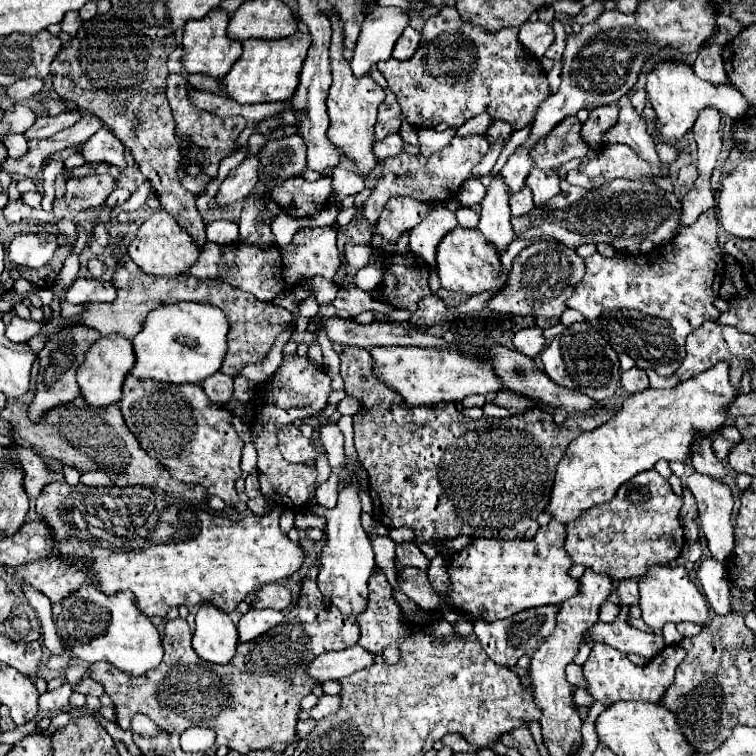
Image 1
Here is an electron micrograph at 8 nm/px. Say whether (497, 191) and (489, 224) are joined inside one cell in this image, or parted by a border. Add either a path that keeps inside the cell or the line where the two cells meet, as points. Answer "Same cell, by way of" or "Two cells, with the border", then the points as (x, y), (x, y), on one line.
Same cell, by way of (497, 211)

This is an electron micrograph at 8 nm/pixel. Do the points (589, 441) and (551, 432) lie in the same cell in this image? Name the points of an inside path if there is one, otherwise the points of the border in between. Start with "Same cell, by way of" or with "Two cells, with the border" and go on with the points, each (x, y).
Two cells, with the border (552, 489), (558, 462), (566, 454), (570, 442), (580, 436), (582, 432), (593, 430), (601, 426), (605, 421), (611, 420), (617, 414), (617, 411)

